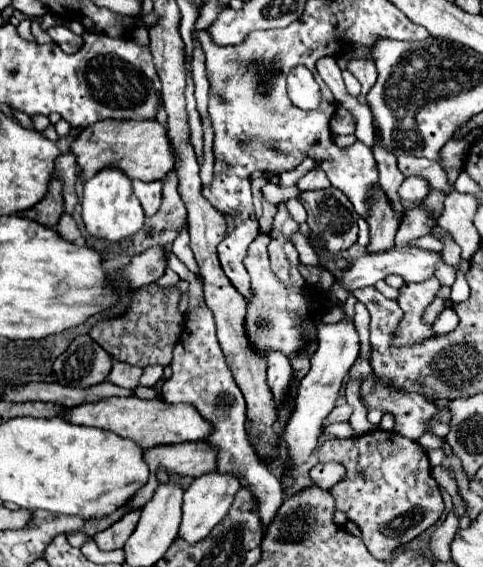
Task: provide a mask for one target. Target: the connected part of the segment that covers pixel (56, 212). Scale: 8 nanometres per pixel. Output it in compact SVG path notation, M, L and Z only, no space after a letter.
M54 178L50 184L50 190L42 202L38 202L34 208L26 210L24 216L30 220L36 220L48 228L54 228L64 212L64 196L62 196L62 182L60 178Z

